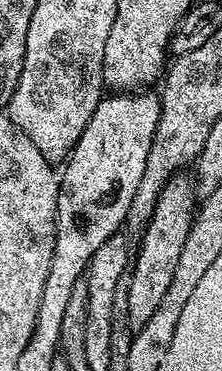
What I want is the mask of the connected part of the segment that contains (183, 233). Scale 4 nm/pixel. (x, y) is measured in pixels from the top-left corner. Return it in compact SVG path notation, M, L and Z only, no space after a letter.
M185 174L174 175L162 188L155 202L154 213L144 229L139 233L141 249L136 249L131 260L130 286L128 287L128 317L130 326L141 328L155 314L159 301L167 295L167 286L171 286L171 277L175 274L175 265L179 262L179 250L187 242L187 234L193 225L195 209L199 201L195 195L195 184Z

